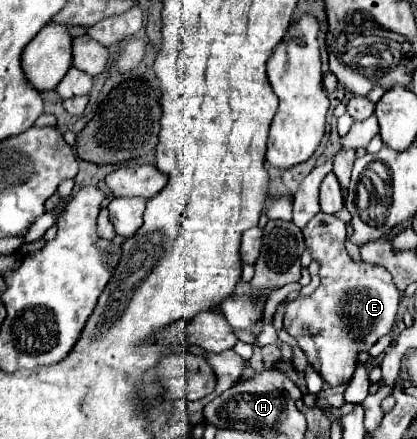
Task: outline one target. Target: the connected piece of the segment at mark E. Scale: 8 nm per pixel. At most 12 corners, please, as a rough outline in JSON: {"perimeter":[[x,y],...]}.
{"perimeter":[[345,223],[303,227],[319,289],[283,327],[329,387],[393,325],[399,291],[353,261]]}

